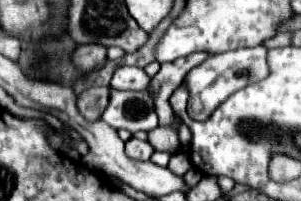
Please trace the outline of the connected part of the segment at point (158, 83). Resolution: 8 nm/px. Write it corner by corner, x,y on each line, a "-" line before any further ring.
197,52
197,54
189,54
187,58
177,58
175,62
167,62
161,64
161,70
151,78
149,86
149,94
155,100
155,112
159,116
159,126
171,126
177,130
179,140
185,148
185,154
189,152
189,142
191,142
191,132
189,128
177,120
173,108
169,106
169,96
171,92
183,82
183,78
187,76
187,72
195,66
199,66
209,54
205,52

